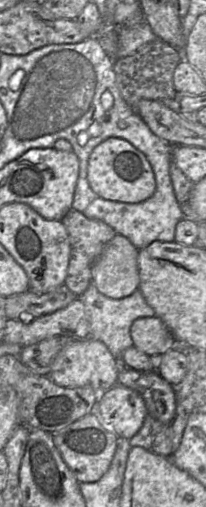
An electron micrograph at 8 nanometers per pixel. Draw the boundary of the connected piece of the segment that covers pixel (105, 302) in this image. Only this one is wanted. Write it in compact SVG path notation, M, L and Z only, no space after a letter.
M91 283L86 291L78 296L88 313L91 330L90 338L103 342L115 358L121 357L124 350L133 346L130 328L133 322L139 318L153 317L155 312L150 307L142 292L136 290L130 296L122 299L112 299L101 294L96 286Z

